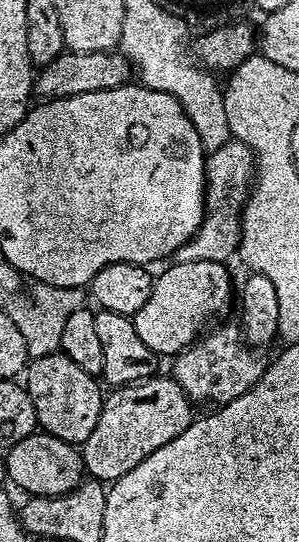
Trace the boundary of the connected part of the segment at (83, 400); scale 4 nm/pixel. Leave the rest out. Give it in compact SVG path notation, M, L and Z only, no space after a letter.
M63 352L33 359L26 368L26 387L34 402L36 423L50 436L62 438L68 444L83 445L98 422L102 403L102 391L97 377L86 374L82 366L74 366Z

